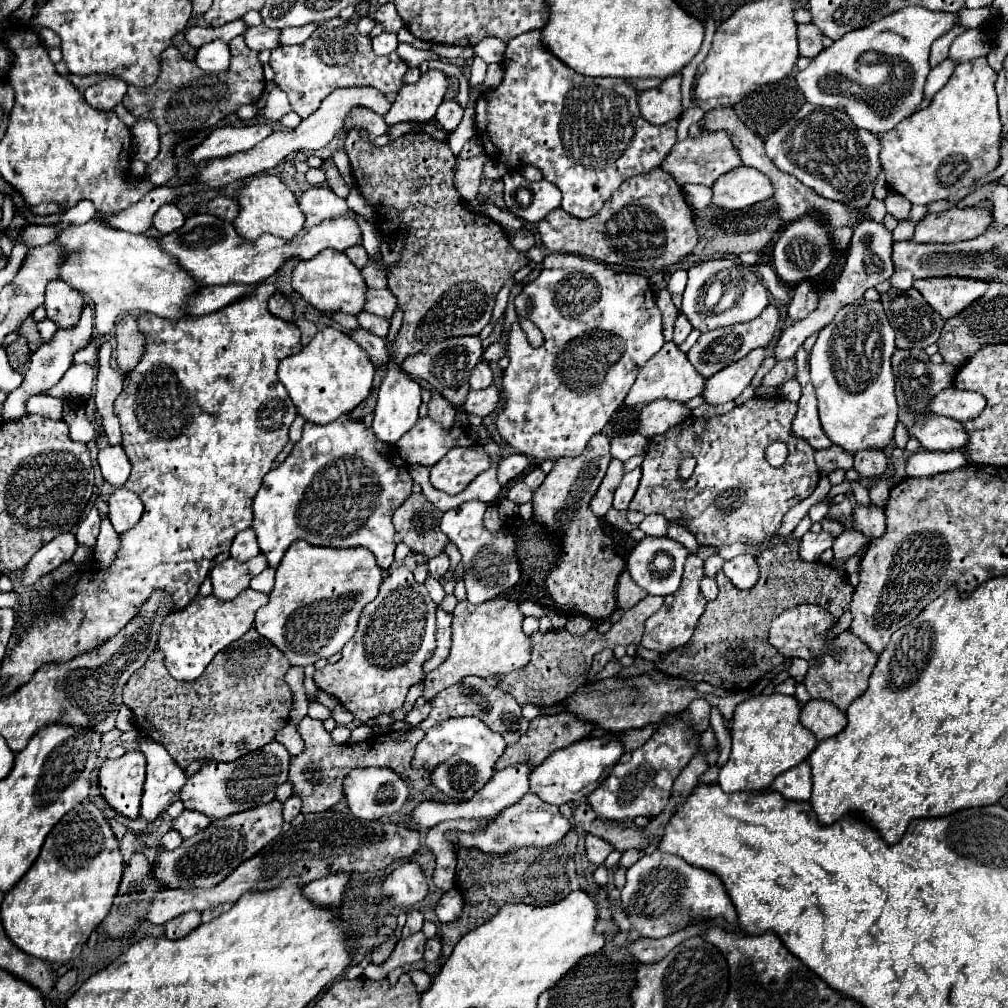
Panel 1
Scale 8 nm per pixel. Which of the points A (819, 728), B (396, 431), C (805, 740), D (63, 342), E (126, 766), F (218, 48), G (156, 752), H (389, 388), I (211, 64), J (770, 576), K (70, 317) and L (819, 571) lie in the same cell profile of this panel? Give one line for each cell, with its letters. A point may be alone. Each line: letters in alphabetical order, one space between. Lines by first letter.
A
B H
C
D
E
F I
G
J L
K

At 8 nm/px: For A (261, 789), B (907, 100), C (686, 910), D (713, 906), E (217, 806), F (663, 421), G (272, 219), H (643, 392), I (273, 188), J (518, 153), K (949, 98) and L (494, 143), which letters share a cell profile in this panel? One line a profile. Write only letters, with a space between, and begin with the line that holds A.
A E
B
C D
F
G I
H
J L
K

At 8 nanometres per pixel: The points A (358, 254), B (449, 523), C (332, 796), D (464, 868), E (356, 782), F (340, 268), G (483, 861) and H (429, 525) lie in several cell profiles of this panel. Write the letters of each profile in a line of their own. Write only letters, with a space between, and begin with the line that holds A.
A
B
C
D G
E
F
H

